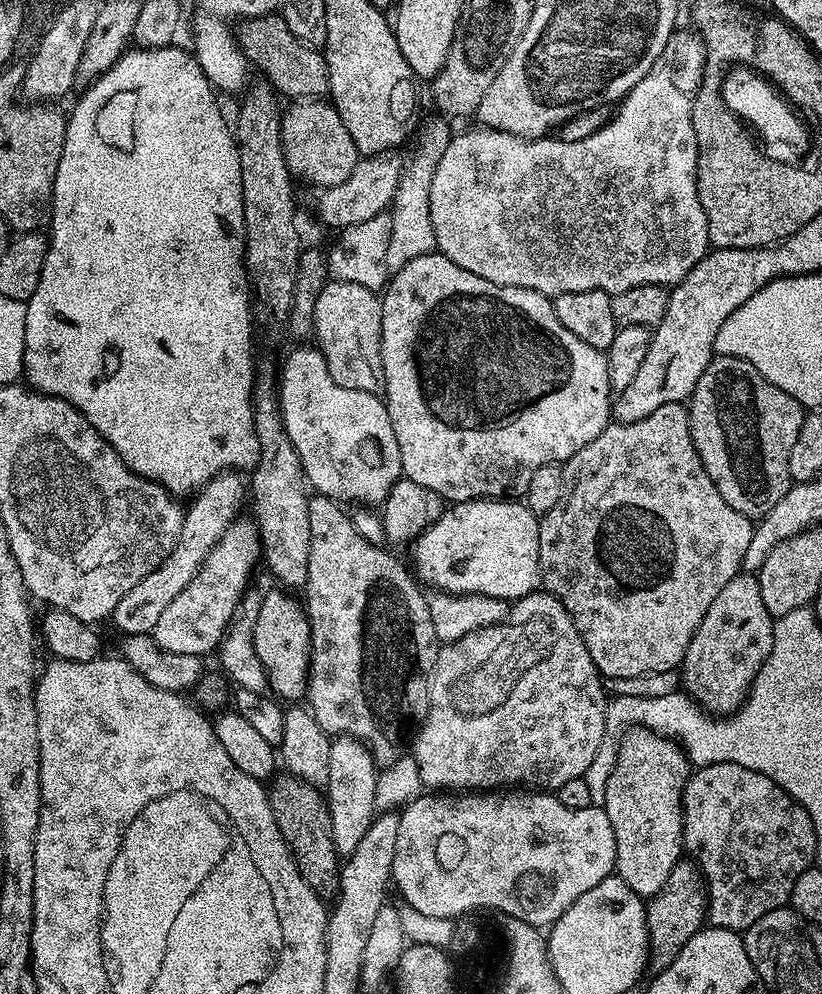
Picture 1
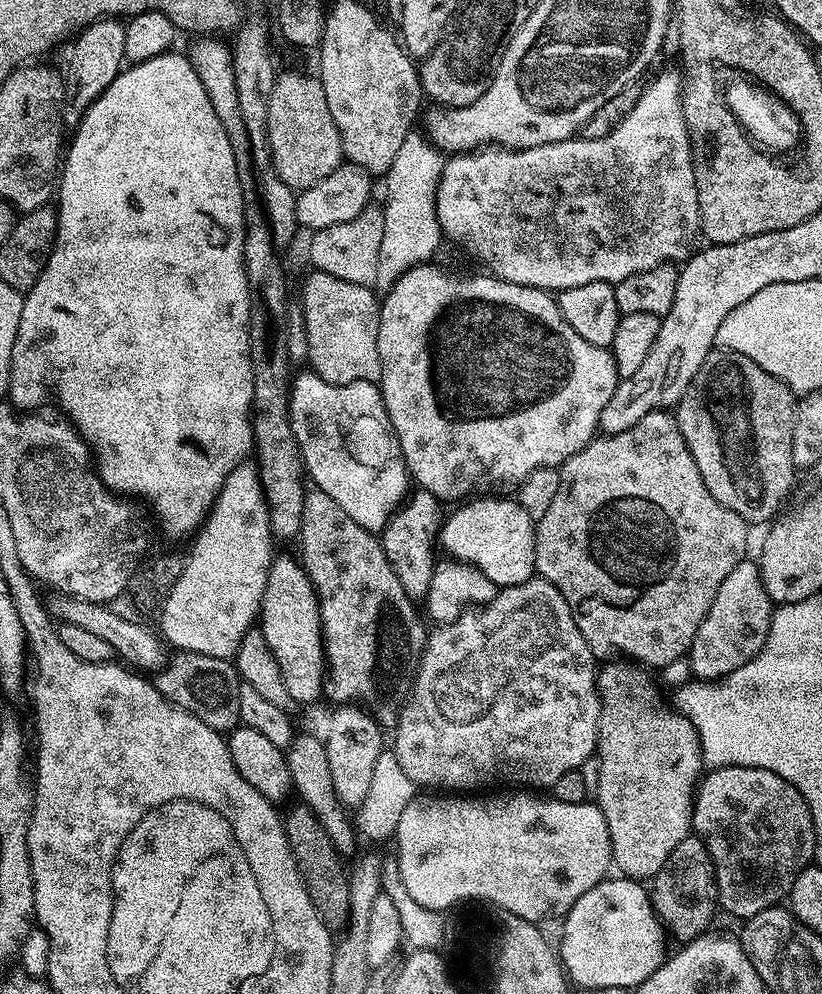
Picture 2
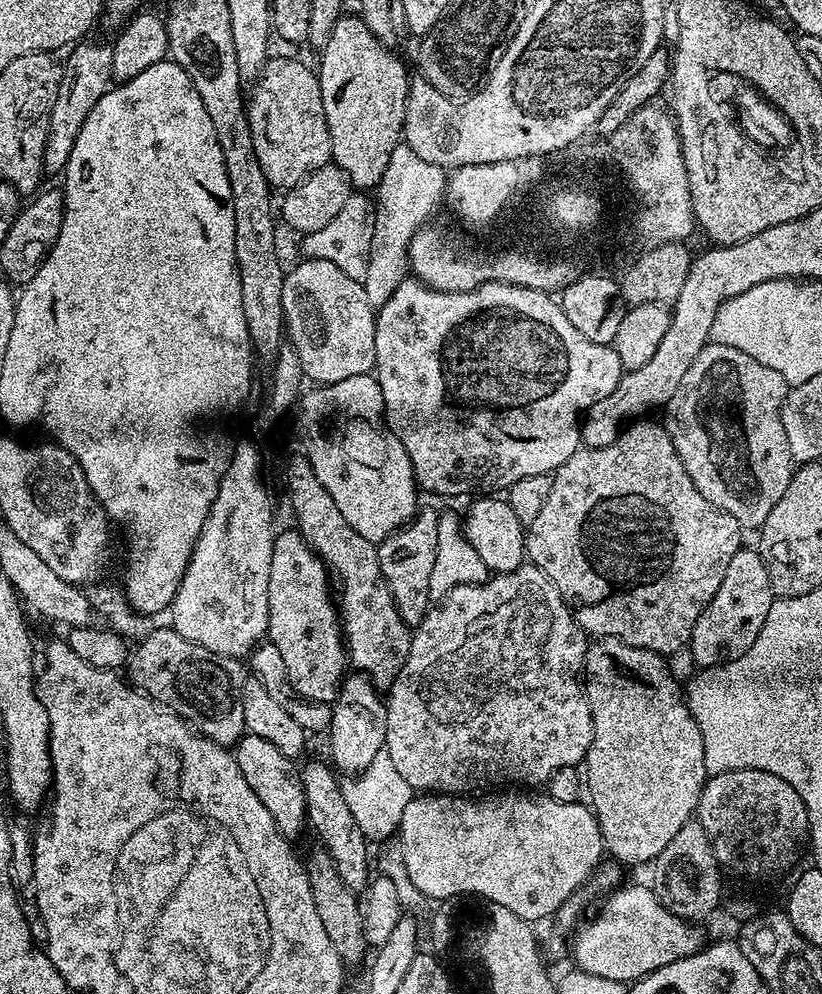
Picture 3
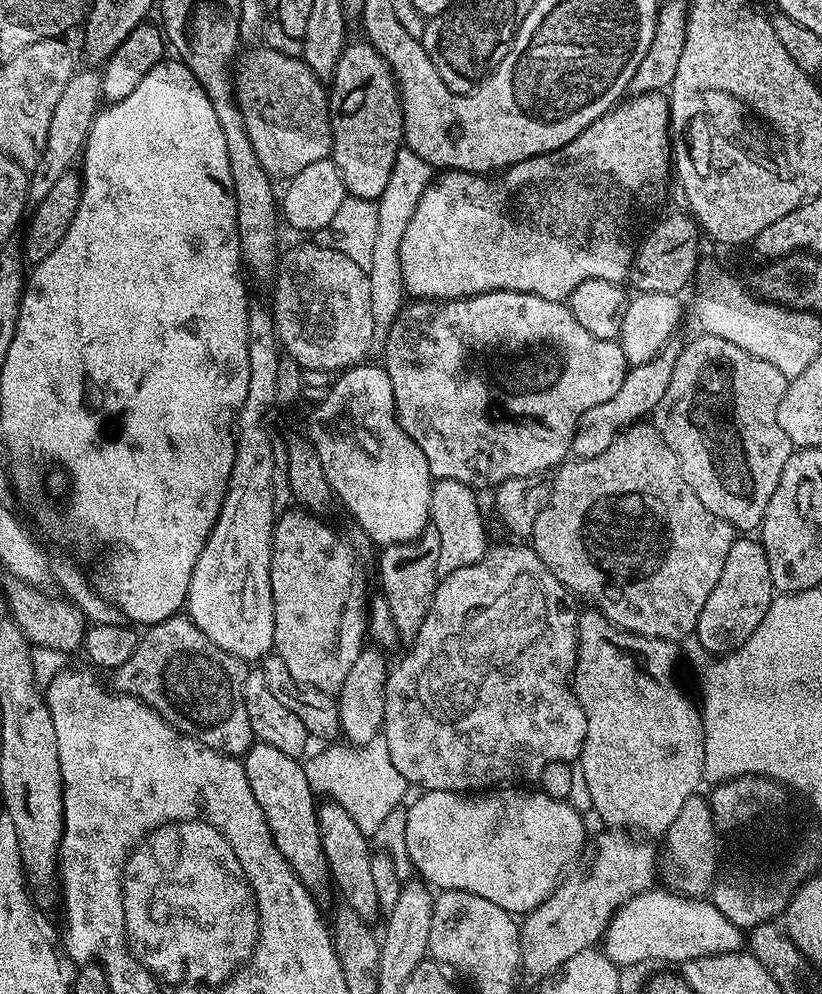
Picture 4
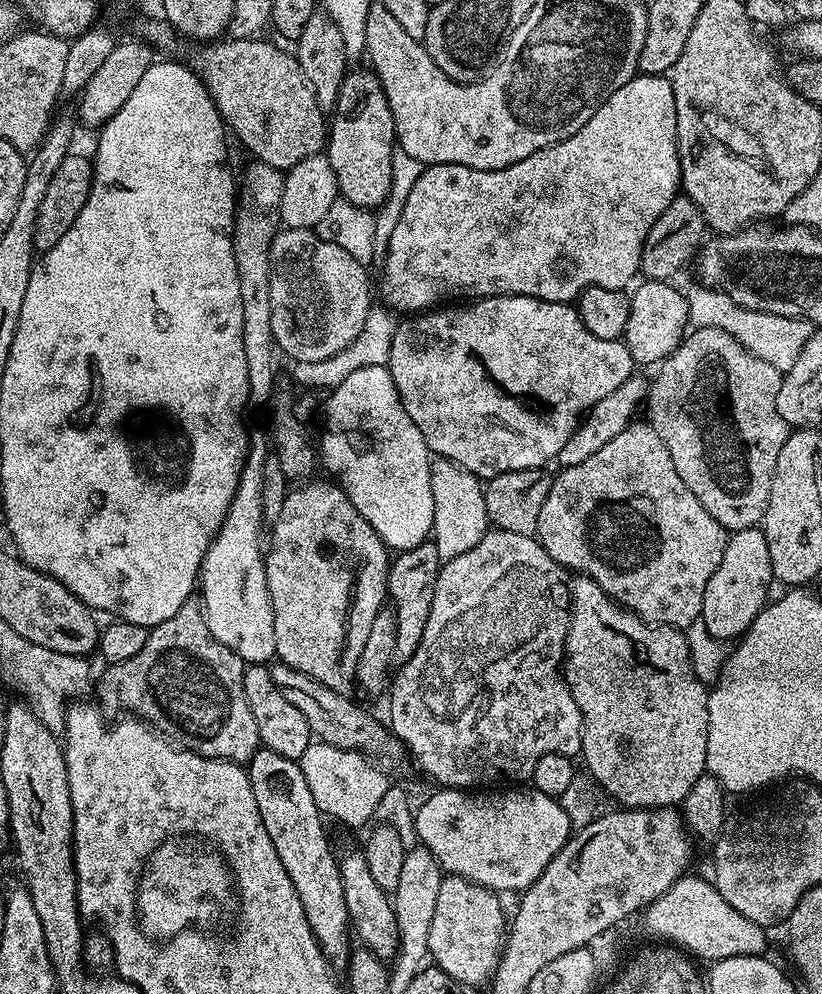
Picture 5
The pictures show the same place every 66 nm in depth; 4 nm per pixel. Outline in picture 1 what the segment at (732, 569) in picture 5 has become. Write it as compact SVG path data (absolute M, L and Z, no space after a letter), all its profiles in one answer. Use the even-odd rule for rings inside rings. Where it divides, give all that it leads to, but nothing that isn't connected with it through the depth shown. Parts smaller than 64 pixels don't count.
M752 574L730 578L718 598L706 610L702 626L694 630L679 669L683 691L705 712L727 718L740 709L758 670L774 646L774 617L762 602L759 579Z

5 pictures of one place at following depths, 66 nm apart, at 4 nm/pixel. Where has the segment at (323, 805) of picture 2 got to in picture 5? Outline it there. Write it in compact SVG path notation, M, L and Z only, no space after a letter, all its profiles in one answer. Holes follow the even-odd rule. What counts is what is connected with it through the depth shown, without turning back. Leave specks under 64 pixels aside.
M359 847L352 848L349 852L341 851L338 863L342 874L342 894L346 894L346 914L355 939L357 936L359 943L373 952L377 960L391 961L396 955L400 939L389 893L384 892L378 882L374 882L374 877L370 875L370 865L366 863Z

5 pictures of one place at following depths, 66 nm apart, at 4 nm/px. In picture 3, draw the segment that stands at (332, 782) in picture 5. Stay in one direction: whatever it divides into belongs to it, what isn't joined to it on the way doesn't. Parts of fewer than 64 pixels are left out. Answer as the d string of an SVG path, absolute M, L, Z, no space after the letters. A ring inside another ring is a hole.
M383 748L374 756L366 770L347 780L341 785L343 797L346 798L350 814L361 827L362 834L370 842L381 842L393 837L399 829L403 811L414 798L414 789L395 769L387 748Z

